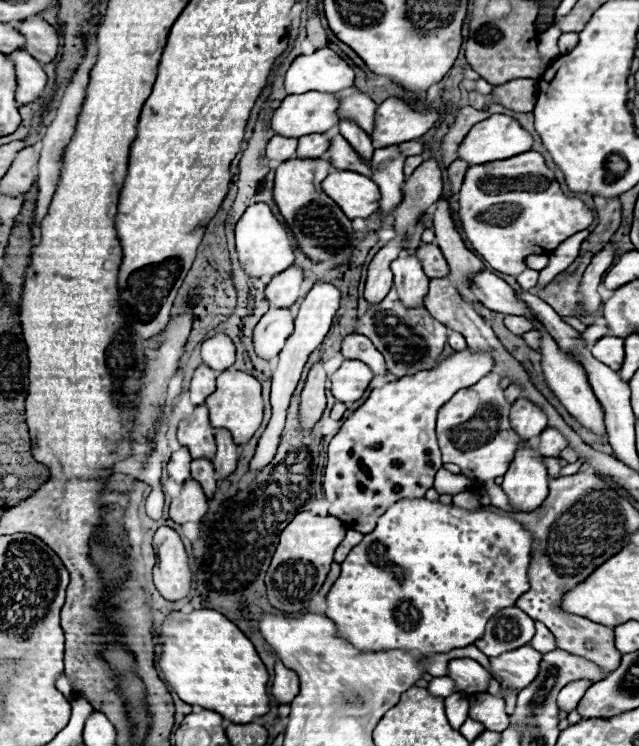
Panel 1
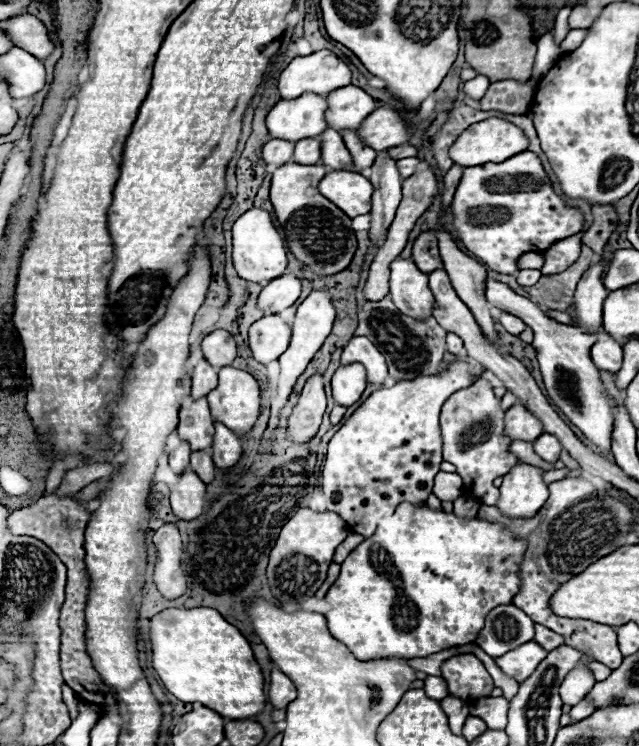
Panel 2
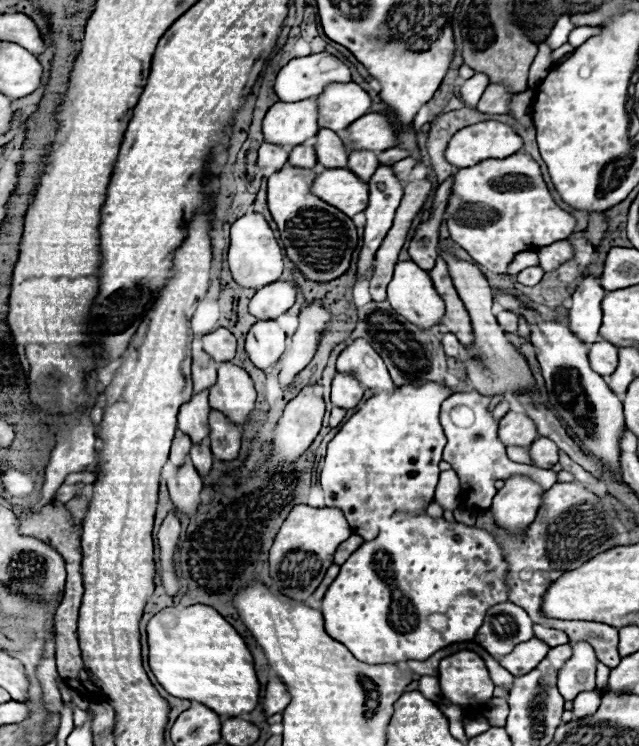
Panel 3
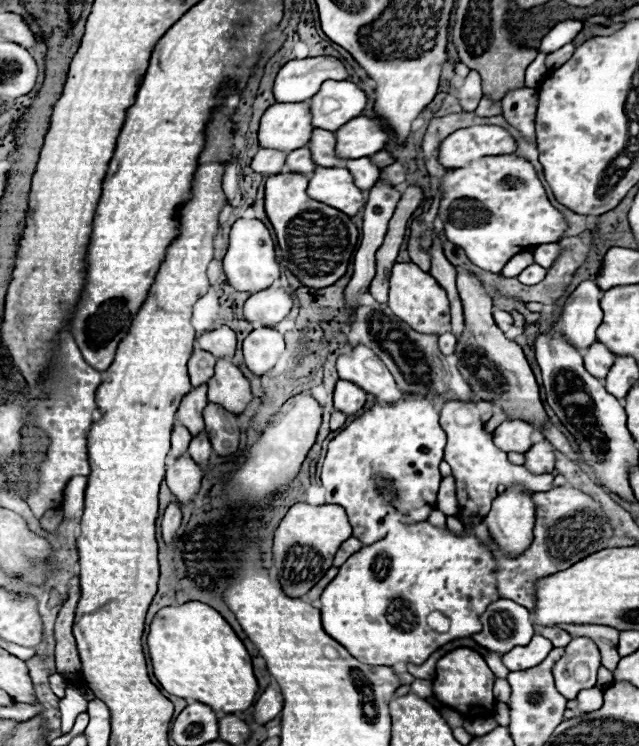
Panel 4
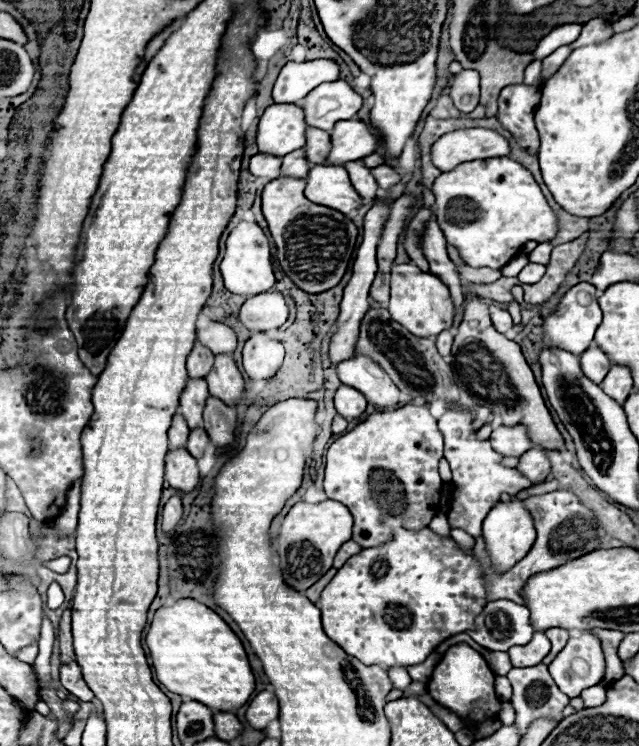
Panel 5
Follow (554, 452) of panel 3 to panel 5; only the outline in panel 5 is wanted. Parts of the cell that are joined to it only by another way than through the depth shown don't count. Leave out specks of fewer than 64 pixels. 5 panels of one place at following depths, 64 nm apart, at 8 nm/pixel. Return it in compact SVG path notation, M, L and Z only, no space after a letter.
M534 446L524 456L520 456L518 468L520 468L520 472L524 472L524 476L538 482L538 480L544 480L550 474L552 464L546 456L546 450L542 446Z

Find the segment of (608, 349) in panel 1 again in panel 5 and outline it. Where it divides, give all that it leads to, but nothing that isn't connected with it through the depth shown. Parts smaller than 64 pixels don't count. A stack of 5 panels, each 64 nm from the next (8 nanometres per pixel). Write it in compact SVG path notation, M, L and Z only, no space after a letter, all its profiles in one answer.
M590 346L586 352L580 354L580 364L584 374L590 380L596 380L596 384L600 384L604 380L604 376L608 374L608 368L612 366L608 356L598 348L598 346Z

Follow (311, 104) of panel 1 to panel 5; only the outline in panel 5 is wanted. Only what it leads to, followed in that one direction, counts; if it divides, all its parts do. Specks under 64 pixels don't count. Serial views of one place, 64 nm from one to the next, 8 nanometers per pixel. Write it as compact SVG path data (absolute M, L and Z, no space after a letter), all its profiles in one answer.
M272 104L258 124L258 148L286 156L306 144L306 128L304 110L298 104Z

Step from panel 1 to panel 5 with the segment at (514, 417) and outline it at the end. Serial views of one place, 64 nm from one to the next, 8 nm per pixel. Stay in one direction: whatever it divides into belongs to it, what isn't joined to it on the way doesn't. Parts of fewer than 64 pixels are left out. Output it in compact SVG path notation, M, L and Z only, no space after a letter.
M522 424L516 426L498 426L490 436L490 444L502 456L522 456L532 448L528 430Z

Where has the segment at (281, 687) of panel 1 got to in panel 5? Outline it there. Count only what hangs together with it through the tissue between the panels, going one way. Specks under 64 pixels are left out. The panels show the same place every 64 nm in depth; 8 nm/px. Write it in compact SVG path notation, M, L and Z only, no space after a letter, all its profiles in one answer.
M264 690L260 692L250 704L248 704L248 712L246 712L246 720L252 728L256 730L264 730L268 722L278 718L278 698L272 690Z

